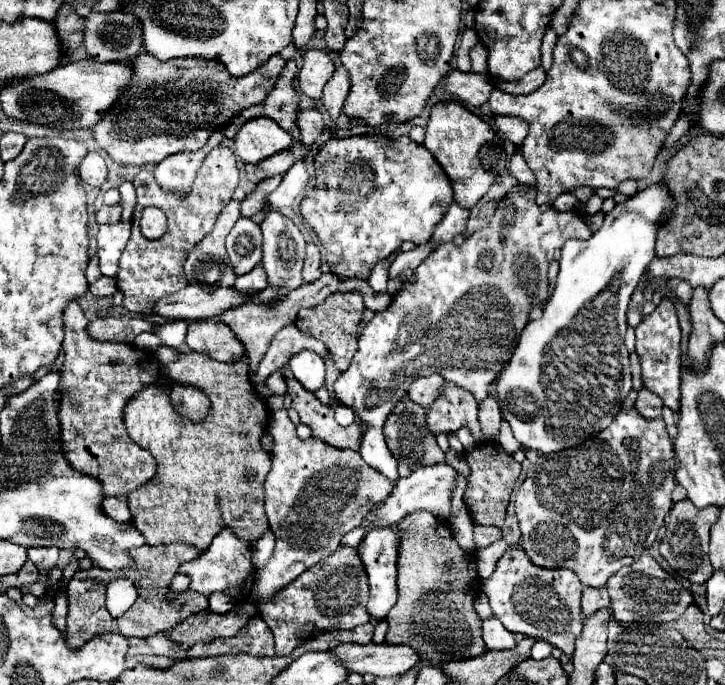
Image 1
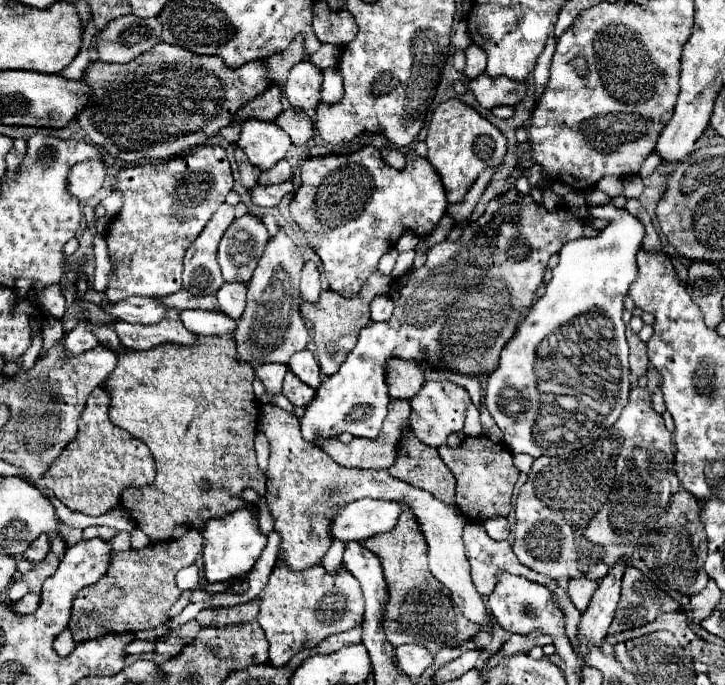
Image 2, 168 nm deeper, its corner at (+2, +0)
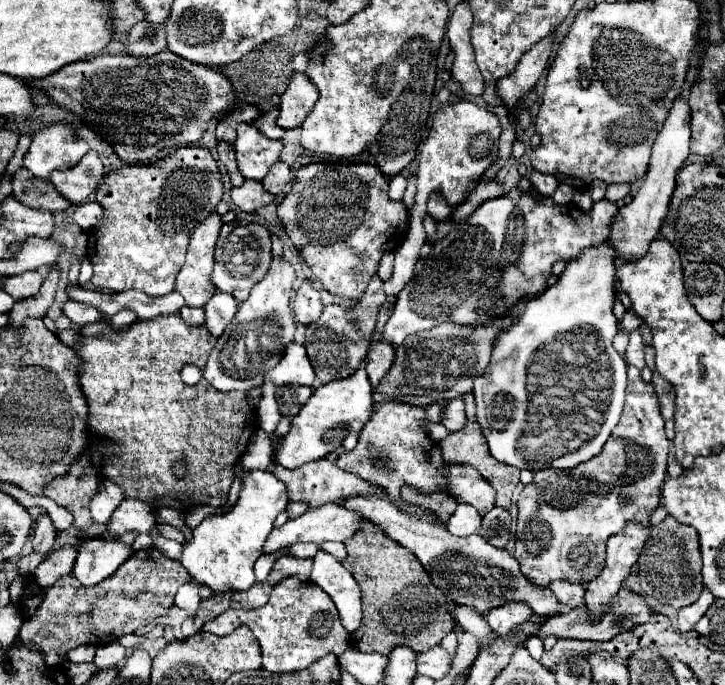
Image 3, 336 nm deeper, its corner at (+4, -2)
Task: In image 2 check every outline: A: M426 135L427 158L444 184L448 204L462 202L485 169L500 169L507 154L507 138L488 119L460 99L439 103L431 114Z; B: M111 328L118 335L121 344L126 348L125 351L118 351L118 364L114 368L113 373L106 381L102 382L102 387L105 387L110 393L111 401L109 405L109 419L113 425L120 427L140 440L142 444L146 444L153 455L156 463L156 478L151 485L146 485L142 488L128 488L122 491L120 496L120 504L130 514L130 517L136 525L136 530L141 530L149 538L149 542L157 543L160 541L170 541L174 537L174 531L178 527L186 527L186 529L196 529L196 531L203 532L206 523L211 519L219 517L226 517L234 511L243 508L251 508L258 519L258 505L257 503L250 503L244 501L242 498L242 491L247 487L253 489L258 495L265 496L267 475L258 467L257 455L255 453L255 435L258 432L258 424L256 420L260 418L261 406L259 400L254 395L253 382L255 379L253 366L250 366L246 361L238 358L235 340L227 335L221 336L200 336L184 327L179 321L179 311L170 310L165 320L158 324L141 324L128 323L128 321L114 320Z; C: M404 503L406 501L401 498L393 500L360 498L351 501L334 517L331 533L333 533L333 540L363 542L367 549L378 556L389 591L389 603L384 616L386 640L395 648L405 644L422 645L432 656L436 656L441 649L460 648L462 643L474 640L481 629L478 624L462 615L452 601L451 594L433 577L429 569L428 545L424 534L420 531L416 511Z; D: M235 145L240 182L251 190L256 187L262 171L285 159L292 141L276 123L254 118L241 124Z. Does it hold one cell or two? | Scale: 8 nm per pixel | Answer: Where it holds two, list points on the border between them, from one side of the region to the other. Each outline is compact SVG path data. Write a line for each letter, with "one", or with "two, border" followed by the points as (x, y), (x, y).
A: one
B: two, border (200, 336), (194, 344), (189, 345), (164, 343), (146, 350), (126, 349)
C: two, border (411, 508), (405, 509), (400, 514), (397, 523), (389, 531), (370, 536), (363, 542)
D: two, border (236, 146), (248, 159), (261, 171)

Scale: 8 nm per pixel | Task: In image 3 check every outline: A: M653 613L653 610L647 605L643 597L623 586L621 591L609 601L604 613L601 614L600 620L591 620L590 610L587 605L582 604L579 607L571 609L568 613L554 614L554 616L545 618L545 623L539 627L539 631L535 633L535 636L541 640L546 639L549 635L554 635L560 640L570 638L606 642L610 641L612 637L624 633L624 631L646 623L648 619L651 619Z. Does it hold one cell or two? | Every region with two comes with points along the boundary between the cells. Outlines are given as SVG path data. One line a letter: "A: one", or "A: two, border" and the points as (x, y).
A: one

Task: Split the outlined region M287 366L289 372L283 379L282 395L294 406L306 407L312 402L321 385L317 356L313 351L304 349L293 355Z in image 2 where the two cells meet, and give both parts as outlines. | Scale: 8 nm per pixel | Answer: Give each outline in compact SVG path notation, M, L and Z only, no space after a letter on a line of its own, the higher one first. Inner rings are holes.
M304 349L303 351L298 351L290 359L287 365L289 367L289 372L294 373L298 376L298 379L306 383L312 389L317 390L321 385L321 370L313 351Z
M287 372L283 379L281 392L294 406L306 407L314 399L316 390L299 380L294 373Z

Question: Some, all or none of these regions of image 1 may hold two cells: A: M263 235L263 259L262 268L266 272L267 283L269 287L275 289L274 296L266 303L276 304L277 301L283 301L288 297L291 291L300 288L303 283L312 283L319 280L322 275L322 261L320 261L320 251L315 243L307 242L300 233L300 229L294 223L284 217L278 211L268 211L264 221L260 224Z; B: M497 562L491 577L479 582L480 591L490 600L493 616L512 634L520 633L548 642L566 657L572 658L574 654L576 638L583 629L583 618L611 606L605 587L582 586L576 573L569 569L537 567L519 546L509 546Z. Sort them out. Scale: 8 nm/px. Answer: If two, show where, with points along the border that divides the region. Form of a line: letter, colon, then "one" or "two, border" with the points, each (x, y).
A: two, border (307, 244), (304, 249), (305, 256), (301, 269), (303, 282)
B: two, border (583, 586), (581, 589), (580, 609), (584, 616)

